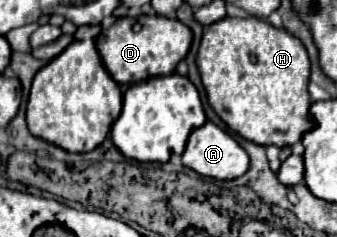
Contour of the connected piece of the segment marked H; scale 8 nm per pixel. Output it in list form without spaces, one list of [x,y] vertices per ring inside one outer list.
[[[226,16],[210,24],[202,34],[196,64],[210,106],[222,118],[222,122],[242,138],[260,146],[268,146],[268,144],[290,146],[298,142],[306,130],[312,128],[312,120],[308,118],[310,60],[302,42],[296,36],[292,36],[288,30],[274,28],[266,20],[258,20],[254,16],[248,18]]]

